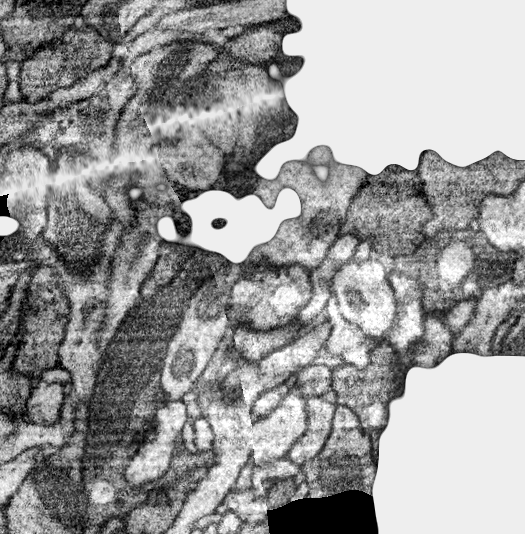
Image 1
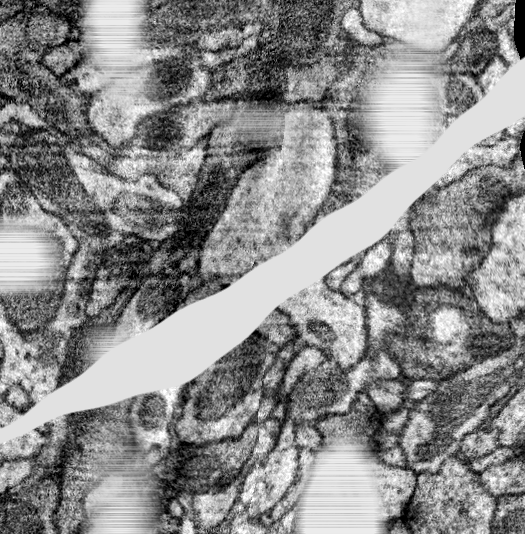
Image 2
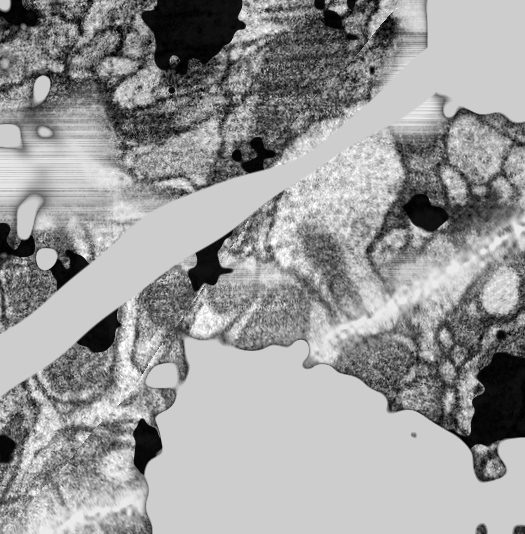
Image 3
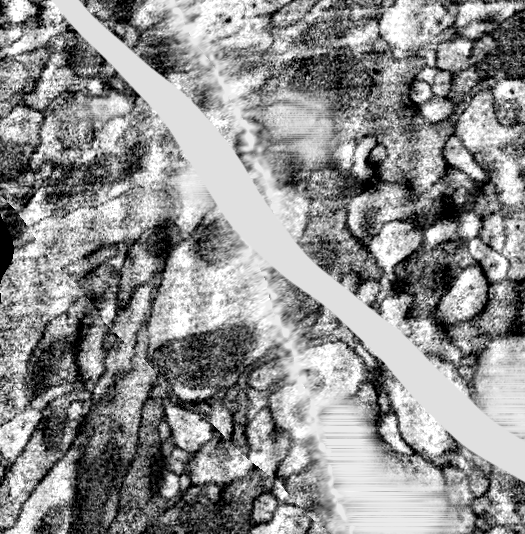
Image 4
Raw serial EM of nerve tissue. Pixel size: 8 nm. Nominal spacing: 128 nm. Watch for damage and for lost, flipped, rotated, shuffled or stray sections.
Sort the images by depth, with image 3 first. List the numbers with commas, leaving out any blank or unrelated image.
3, 2, 1, 4

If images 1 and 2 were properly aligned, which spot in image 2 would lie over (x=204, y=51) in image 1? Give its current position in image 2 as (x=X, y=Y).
(x=180, y=86)

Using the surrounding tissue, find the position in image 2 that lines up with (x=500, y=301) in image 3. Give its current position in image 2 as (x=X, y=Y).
(x=456, y=356)

